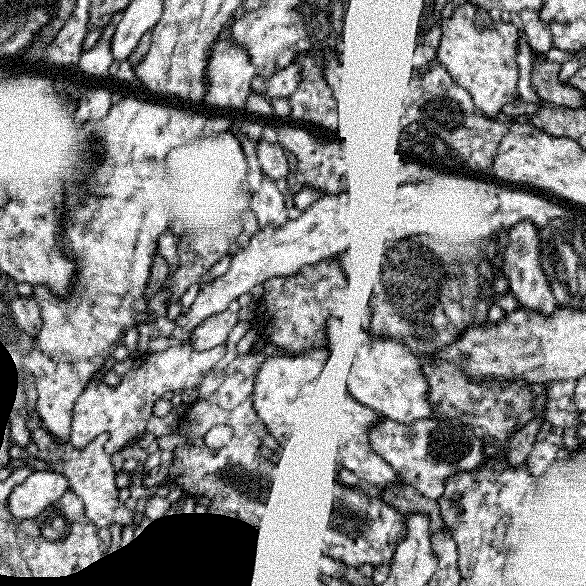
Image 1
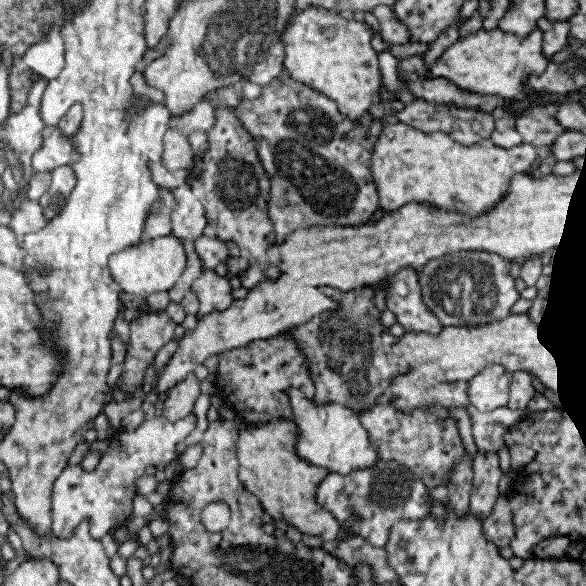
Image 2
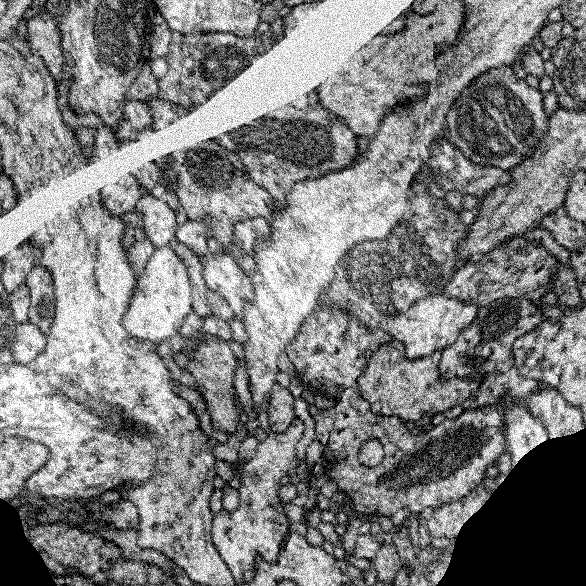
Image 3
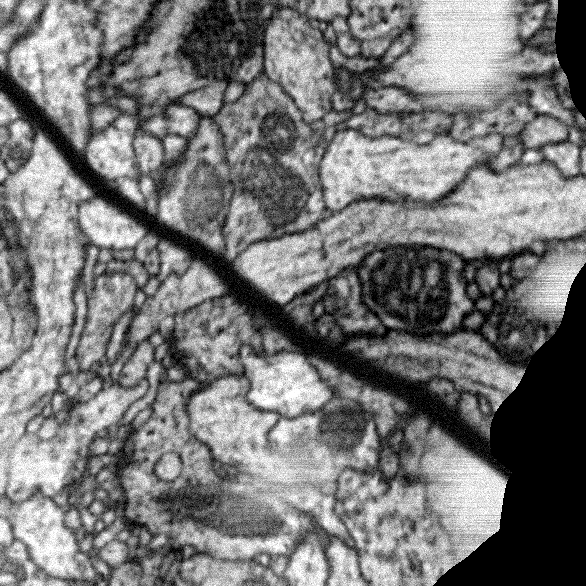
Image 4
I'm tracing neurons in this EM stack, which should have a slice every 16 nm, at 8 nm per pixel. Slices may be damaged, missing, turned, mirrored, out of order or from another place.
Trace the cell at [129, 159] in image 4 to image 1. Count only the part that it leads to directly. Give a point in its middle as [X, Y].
[230, 77]

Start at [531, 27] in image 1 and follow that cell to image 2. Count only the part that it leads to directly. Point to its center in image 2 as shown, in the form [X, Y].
[392, 32]

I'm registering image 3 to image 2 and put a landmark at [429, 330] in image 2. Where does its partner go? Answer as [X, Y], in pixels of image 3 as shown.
[498, 182]

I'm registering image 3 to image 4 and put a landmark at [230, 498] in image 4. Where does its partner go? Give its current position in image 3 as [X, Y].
[435, 446]

